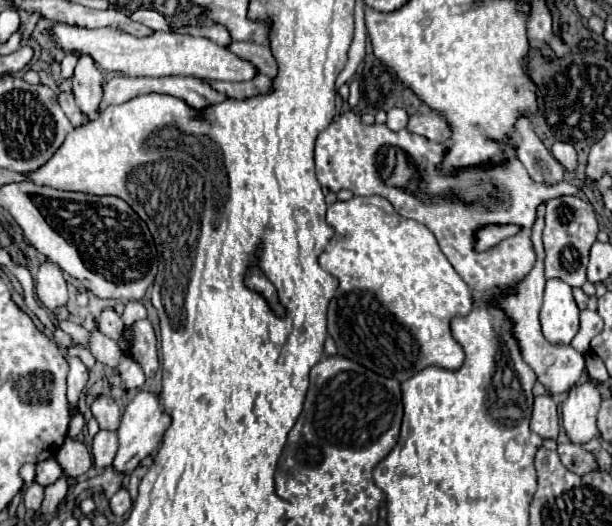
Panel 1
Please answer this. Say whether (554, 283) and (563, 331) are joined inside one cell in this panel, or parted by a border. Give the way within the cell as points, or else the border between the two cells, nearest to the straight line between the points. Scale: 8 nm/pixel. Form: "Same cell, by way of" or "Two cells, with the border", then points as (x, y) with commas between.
Same cell, by way of (557, 306), (565, 330)

